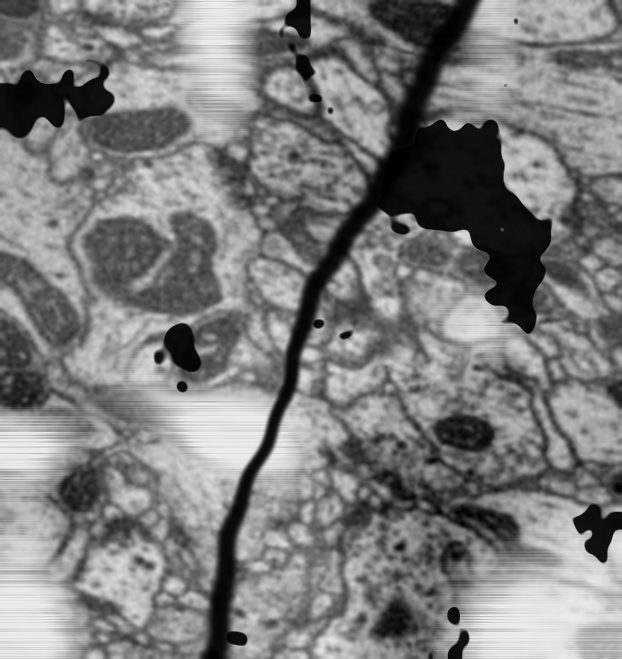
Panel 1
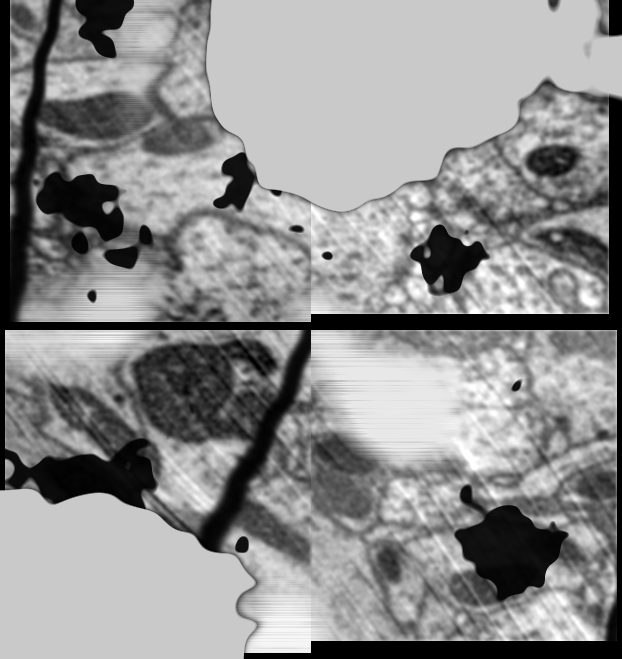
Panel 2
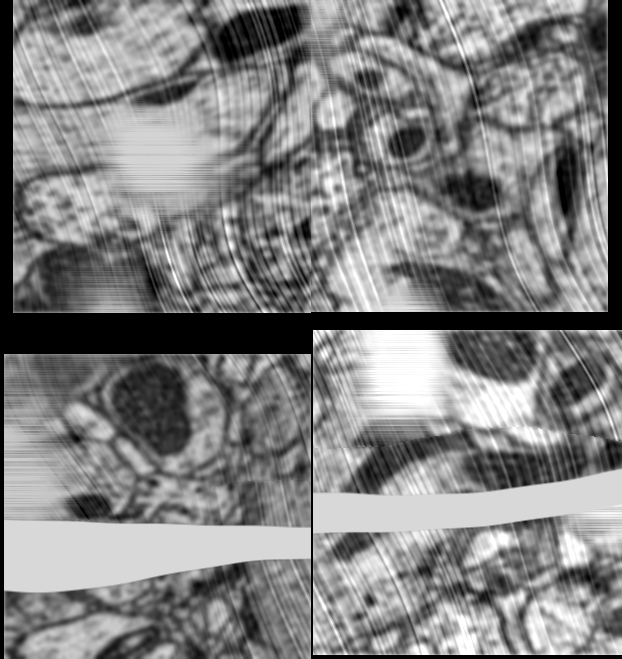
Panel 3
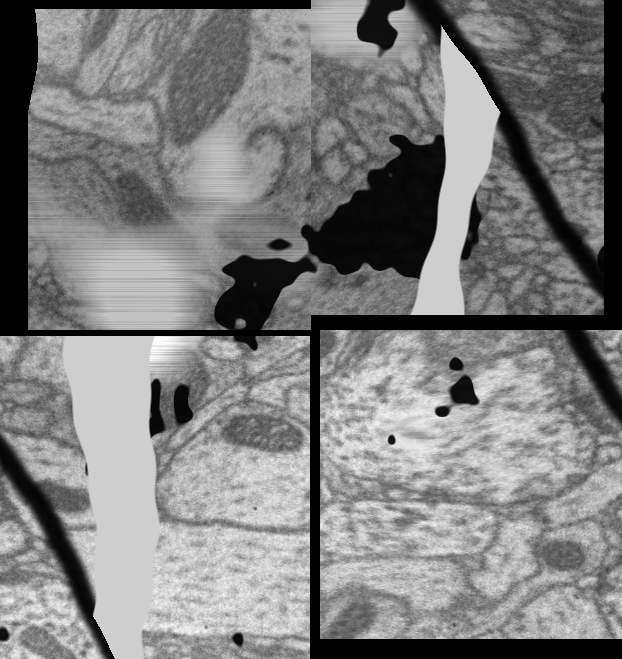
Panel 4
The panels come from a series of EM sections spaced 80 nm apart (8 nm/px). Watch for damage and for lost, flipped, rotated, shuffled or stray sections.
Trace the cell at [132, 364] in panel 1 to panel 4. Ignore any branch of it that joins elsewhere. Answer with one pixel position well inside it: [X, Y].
[257, 172]

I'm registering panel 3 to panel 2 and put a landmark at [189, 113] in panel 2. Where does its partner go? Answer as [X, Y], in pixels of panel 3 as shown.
[141, 81]

